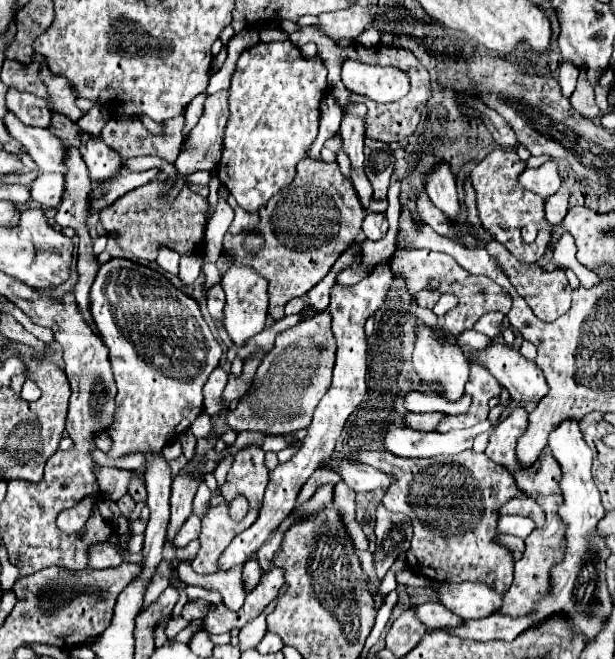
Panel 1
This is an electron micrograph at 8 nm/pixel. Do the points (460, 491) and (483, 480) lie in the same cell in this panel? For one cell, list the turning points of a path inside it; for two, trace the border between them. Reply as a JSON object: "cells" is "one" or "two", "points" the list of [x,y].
{"cells":"one","points":[[472,483]]}

